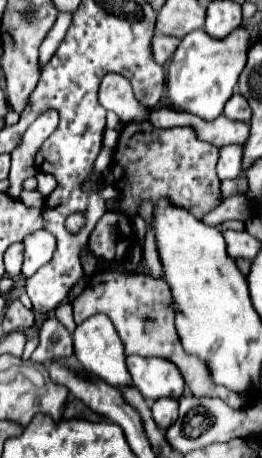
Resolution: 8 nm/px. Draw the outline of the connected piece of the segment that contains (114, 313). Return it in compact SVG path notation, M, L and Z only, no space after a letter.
M97 270L91 276L85 292L81 294L81 300L75 300L75 304L73 304L75 324L85 322L87 318L95 316L97 312L109 316L109 320L113 322L115 330L119 332L119 336L127 348L127 354L167 358L179 366L179 370L185 378L185 384L189 386L193 396L207 396L207 398L217 396L233 408L243 406L243 400L239 396L235 396L233 392L227 392L227 388L219 388L209 382L207 366L203 364L203 360L183 352L177 332L175 332L175 326L173 326L175 308L171 304L171 292L163 278L151 278L151 276L135 274L135 272Z

